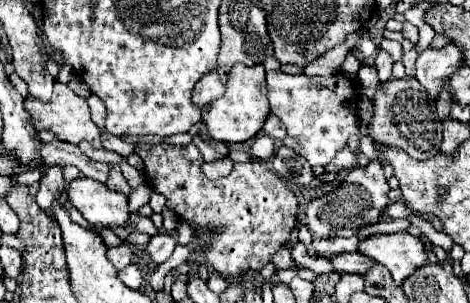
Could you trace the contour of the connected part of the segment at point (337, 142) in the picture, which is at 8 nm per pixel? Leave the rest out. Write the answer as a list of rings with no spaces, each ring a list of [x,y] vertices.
[[[280,70],[268,72],[268,100],[274,116],[282,120],[288,130],[282,144],[306,158],[312,166],[326,166],[346,146],[348,138],[358,134],[358,88],[344,74],[340,74],[338,80],[332,80],[304,74],[290,76]]]

